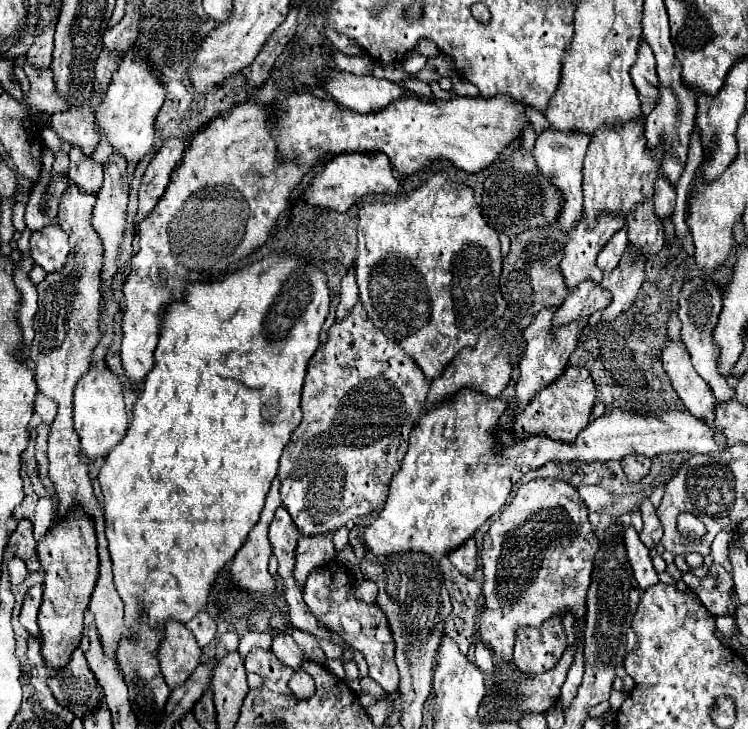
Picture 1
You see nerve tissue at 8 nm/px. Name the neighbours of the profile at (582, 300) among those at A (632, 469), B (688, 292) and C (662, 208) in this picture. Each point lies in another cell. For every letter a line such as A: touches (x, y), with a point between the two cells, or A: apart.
A: apart
B: apart
C: apart

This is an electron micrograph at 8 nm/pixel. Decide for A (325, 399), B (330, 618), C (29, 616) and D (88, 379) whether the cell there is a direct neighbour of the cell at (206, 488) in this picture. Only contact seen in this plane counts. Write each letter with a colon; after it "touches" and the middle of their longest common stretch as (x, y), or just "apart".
A: touches (300, 409)
B: apart
C: apart
D: touches (119, 442)

